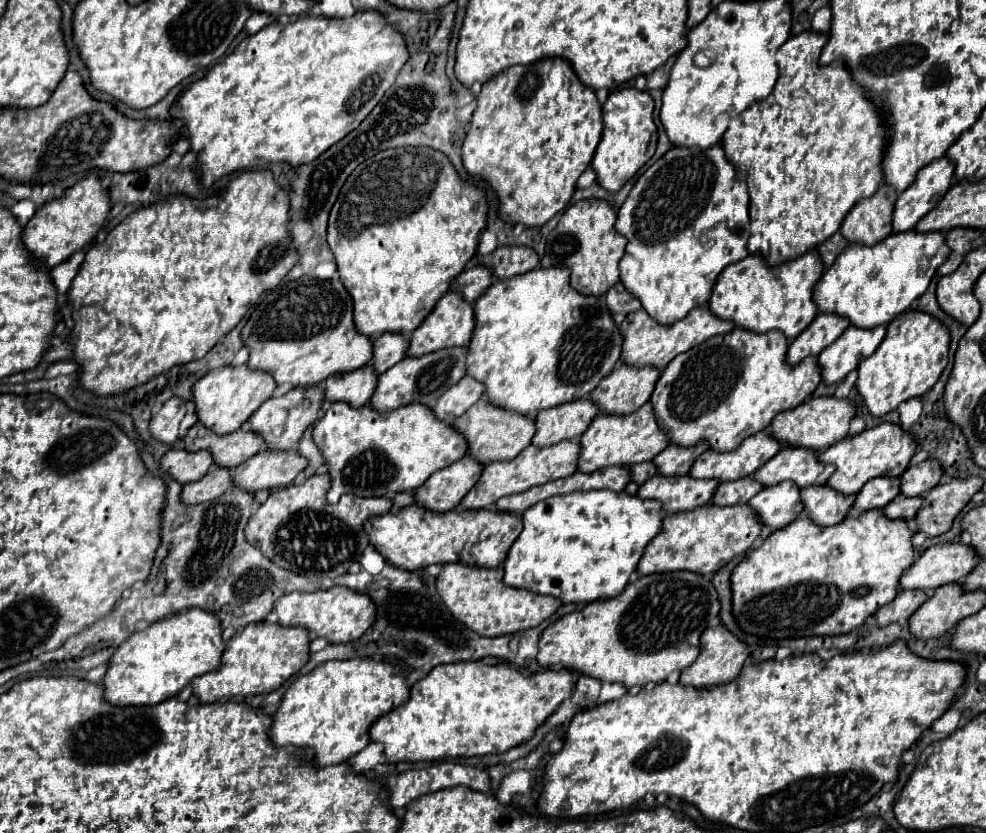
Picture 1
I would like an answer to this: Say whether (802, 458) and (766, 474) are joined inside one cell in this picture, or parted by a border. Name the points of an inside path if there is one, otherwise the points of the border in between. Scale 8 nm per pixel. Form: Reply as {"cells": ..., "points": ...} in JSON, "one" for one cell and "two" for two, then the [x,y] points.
{"cells":"one","points":[[792,463],[787,471],[770,477]]}

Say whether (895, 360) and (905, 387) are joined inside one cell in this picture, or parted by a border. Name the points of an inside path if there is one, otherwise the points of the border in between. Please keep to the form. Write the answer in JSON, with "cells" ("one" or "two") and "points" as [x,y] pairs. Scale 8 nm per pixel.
{"cells":"one","points":[[902,374]]}

